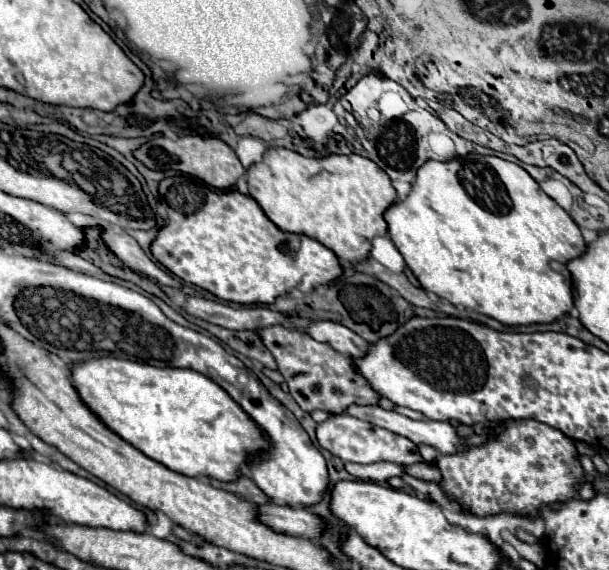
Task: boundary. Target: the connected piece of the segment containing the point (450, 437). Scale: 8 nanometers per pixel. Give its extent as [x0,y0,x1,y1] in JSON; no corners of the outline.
[346,405,464,455]

